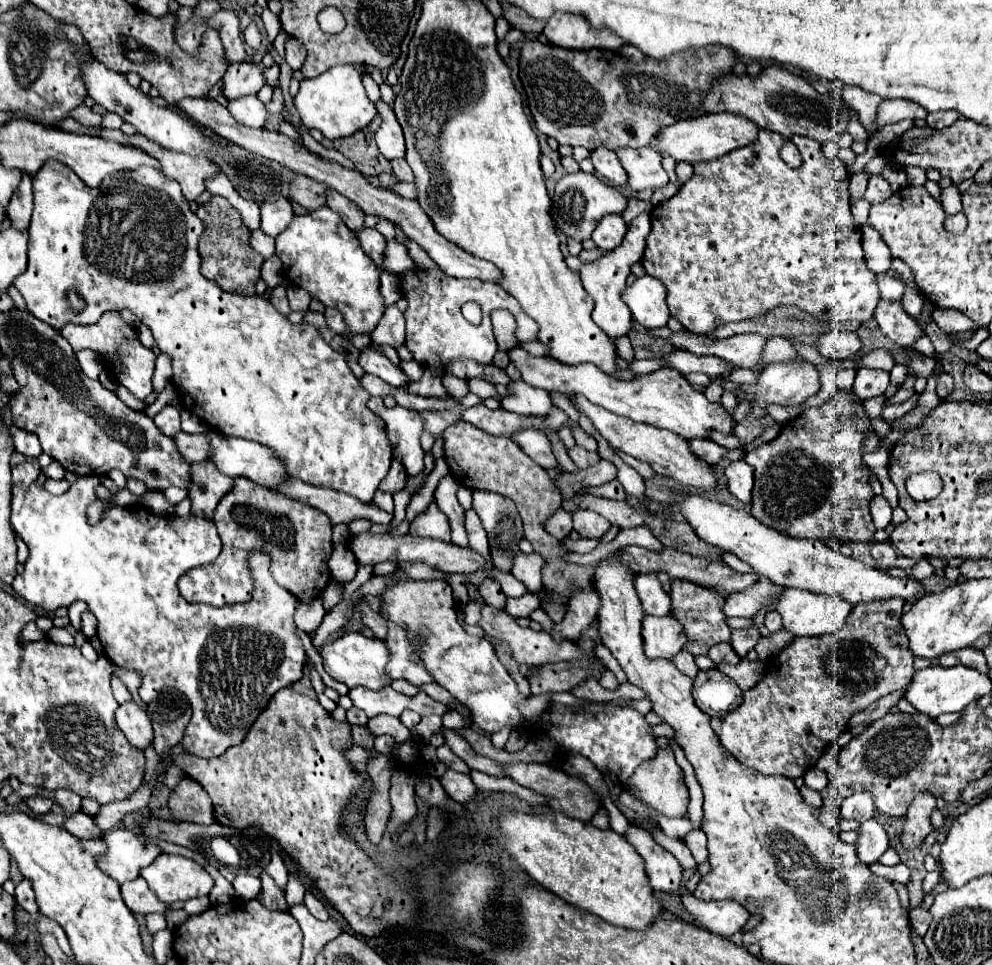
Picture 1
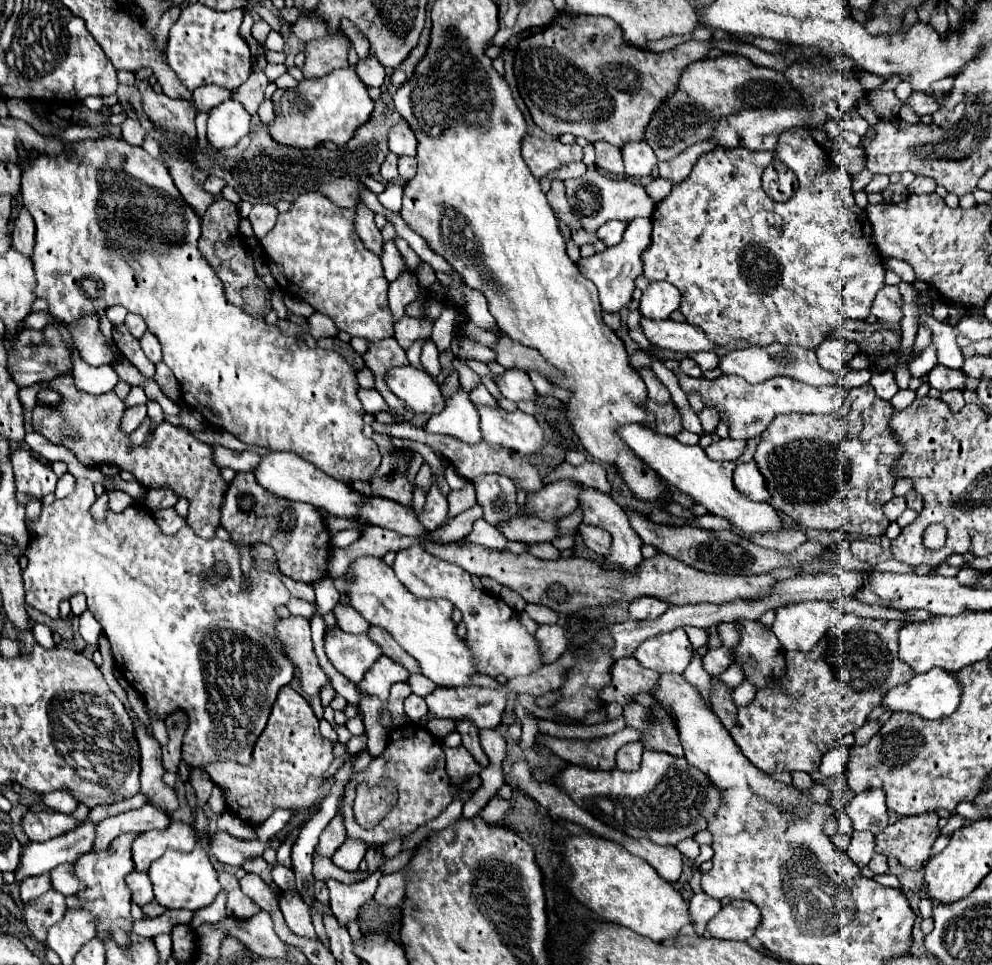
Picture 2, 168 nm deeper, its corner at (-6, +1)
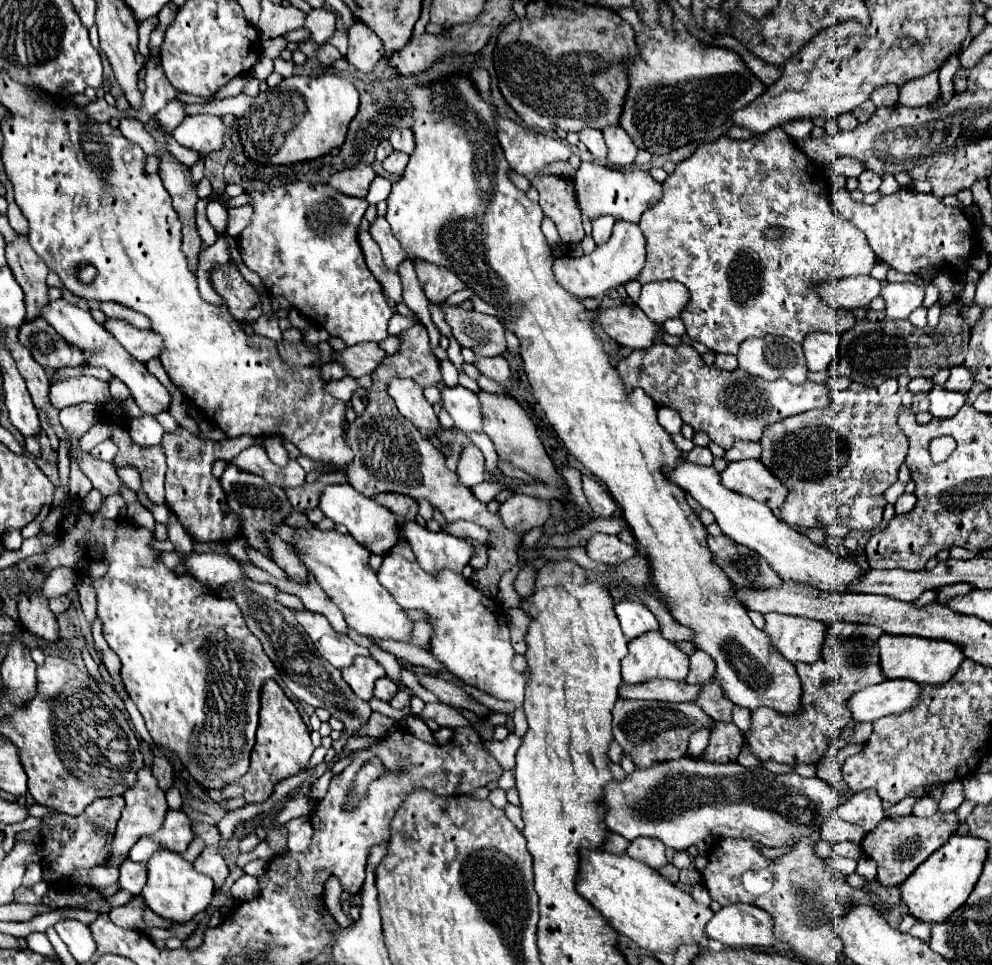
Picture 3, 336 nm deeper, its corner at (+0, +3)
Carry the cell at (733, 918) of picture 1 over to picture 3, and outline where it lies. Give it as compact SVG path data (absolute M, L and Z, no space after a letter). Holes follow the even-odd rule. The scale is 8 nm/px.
M732 904L720 908L706 924L706 934L730 948L772 948L776 946L772 918L752 904Z

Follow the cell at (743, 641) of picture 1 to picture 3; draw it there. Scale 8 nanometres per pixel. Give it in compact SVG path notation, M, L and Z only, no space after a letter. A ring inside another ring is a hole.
M716 682L704 684L704 694L700 694L696 704L708 716L712 716L716 722L732 722L732 708L734 706L732 706L732 702L728 702L728 698L722 696L722 690L720 690L720 686L716 686Z

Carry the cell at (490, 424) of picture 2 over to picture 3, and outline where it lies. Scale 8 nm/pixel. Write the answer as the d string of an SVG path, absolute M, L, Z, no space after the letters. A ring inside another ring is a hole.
M448 386L442 390L442 404L458 428L466 432L482 432L480 404L476 402L472 390L466 390L462 386L454 386L454 388Z

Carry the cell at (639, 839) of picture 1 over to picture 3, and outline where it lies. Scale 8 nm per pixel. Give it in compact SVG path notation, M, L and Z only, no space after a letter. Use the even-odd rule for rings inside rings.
M644 836L632 840L632 844L630 844L630 848L628 848L630 858L648 864L648 866L654 868L654 870L660 870L662 866L668 864L664 852L666 852L664 842L660 842L660 840L656 840L656 838L644 838Z

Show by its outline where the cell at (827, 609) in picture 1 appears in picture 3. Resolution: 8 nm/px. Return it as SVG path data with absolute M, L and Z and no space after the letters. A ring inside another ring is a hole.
M768 612L764 618L764 632L768 634L772 648L788 662L816 662L820 658L826 634L824 622L778 612Z

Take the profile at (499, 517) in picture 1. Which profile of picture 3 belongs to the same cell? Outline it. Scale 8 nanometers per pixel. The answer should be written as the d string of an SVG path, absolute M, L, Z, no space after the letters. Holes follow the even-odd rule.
M468 444L462 448L456 474L464 486L476 486L484 480L484 456L480 448Z

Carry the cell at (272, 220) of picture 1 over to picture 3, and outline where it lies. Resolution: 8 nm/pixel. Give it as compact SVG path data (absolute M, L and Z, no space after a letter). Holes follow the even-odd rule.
M240 206L240 208L228 208L228 224L226 224L226 232L234 238L240 236L240 230L244 230L244 226L248 226L248 220L252 218L252 206Z

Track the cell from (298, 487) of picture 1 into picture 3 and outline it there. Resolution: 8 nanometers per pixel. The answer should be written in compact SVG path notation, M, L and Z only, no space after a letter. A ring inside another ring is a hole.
M404 522L402 534L414 550L416 560L428 574L438 574L442 570L452 570L462 574L462 568L472 558L472 546L462 538L448 532L432 532L416 522Z

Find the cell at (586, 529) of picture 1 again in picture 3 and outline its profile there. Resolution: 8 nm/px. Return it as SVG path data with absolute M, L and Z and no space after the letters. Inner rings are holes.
M594 534L588 544L586 544L586 552L592 560L596 562L604 562L614 566L616 562L622 564L624 560L632 558L636 554L636 546L624 544L620 542L616 536L608 536L608 534Z

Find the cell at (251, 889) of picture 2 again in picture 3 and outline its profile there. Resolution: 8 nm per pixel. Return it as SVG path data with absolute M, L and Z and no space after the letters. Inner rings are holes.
M244 874L242 878L238 878L232 886L232 896L238 900L238 902L248 902L252 898L256 898L258 894L258 882L254 876L248 876Z

